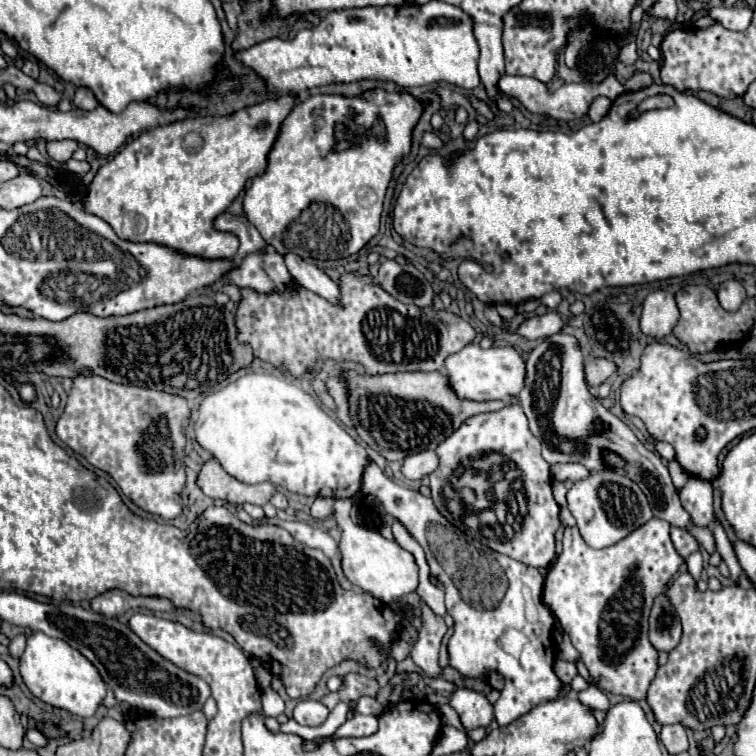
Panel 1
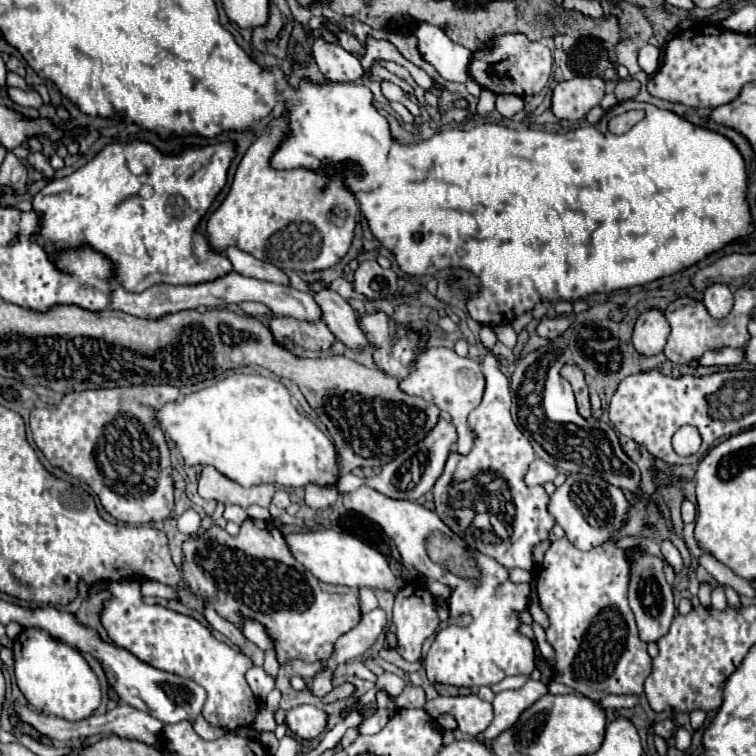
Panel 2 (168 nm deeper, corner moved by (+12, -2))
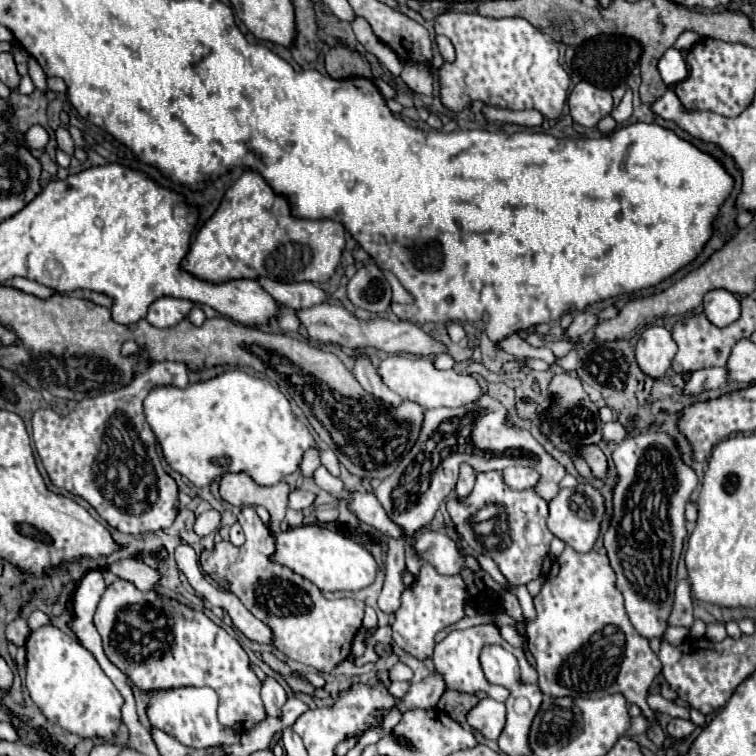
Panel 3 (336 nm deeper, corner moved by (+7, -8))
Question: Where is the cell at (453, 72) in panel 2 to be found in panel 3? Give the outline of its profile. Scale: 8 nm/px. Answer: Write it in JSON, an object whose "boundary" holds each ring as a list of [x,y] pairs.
{"boundary":[[[437,36],[437,44],[439,44],[439,50],[441,50],[443,58],[445,58],[447,62],[453,62],[453,60],[455,60],[455,50],[453,50],[451,42],[449,42],[445,36]]]}

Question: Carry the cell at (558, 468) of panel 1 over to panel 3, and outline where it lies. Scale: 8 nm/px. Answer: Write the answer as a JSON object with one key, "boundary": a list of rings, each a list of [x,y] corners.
{"boundary":[[[505,468],[501,472],[505,476],[505,484],[509,484],[509,488],[513,490],[525,490],[525,488],[533,488],[539,480],[539,474],[533,468]]]}

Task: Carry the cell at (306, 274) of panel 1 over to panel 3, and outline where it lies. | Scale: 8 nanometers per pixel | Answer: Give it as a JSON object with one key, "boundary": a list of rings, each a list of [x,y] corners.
{"boundary":[[[357,360],[353,374],[355,374],[357,382],[363,386],[363,390],[367,390],[371,396],[379,398],[381,402],[385,402],[385,404],[389,404],[389,406],[393,406],[393,408],[397,408],[397,406],[403,404],[403,398],[397,396],[395,392],[391,392],[391,390],[383,384],[383,380],[381,380],[381,378],[377,376],[377,372],[375,372],[375,366],[373,366],[369,360]]]}

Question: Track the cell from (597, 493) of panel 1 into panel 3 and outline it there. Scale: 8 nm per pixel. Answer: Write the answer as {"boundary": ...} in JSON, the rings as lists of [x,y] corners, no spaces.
{"boundary":[[[581,482],[577,488],[561,488],[559,494],[549,502],[547,526],[553,536],[563,540],[567,546],[575,548],[577,552],[589,552],[597,540],[603,512],[603,496],[589,482]]]}

